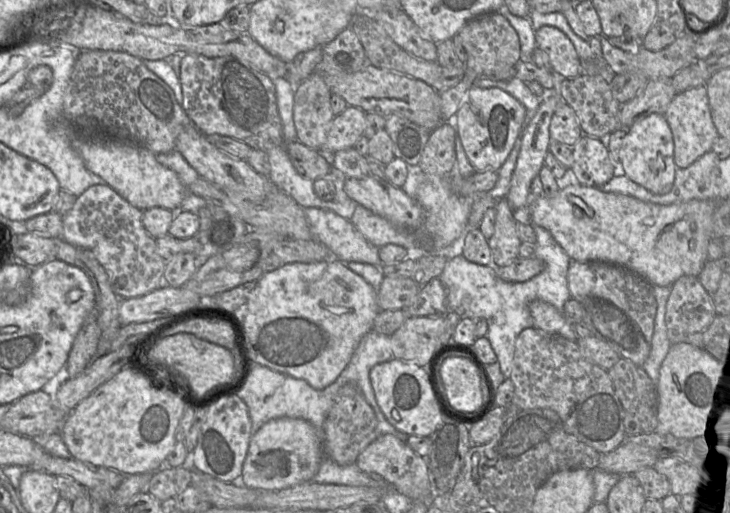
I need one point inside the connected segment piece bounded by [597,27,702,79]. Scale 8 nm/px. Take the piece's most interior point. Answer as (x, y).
(665, 63)

